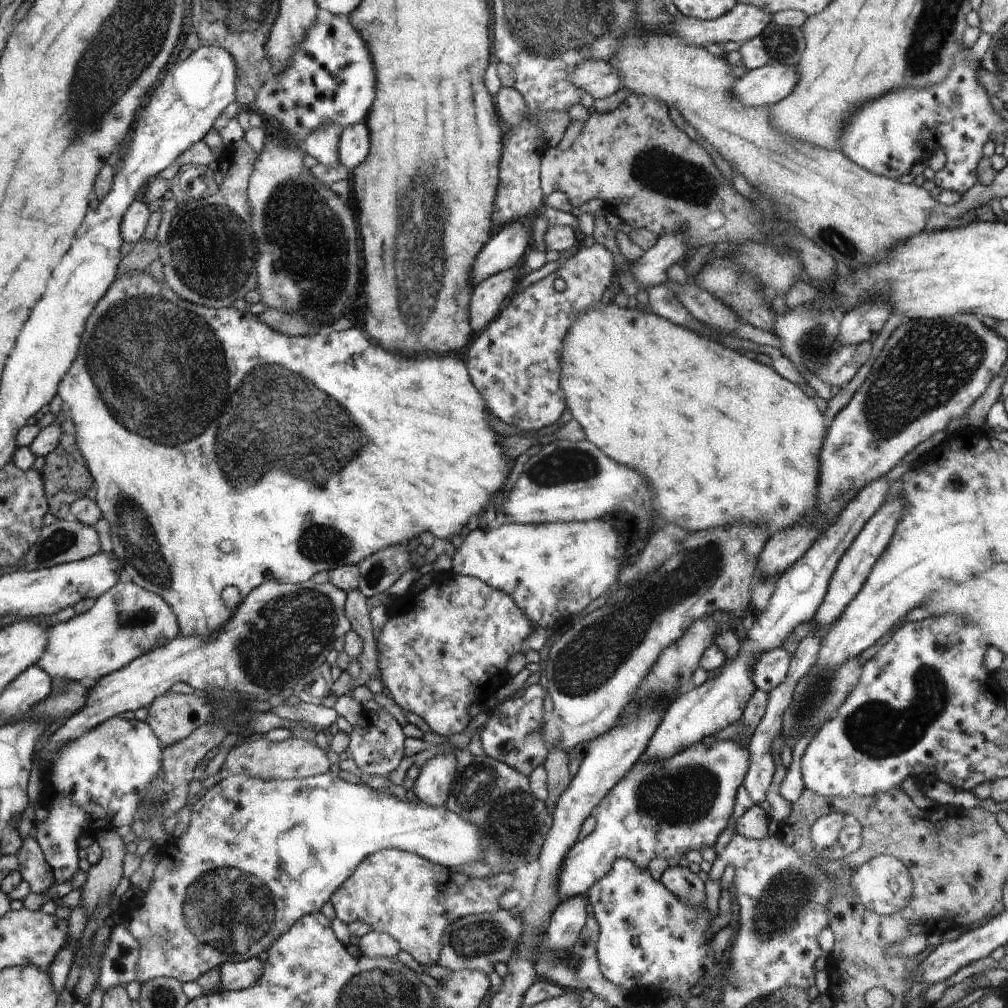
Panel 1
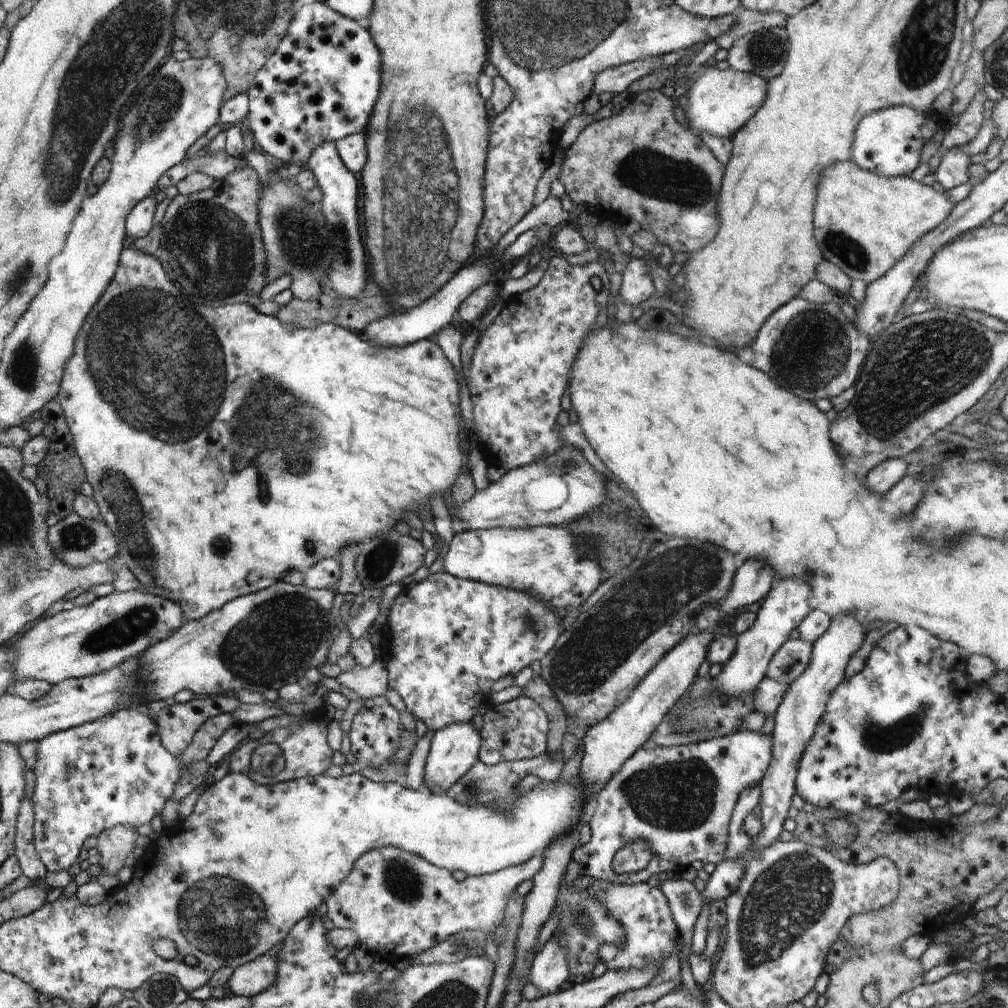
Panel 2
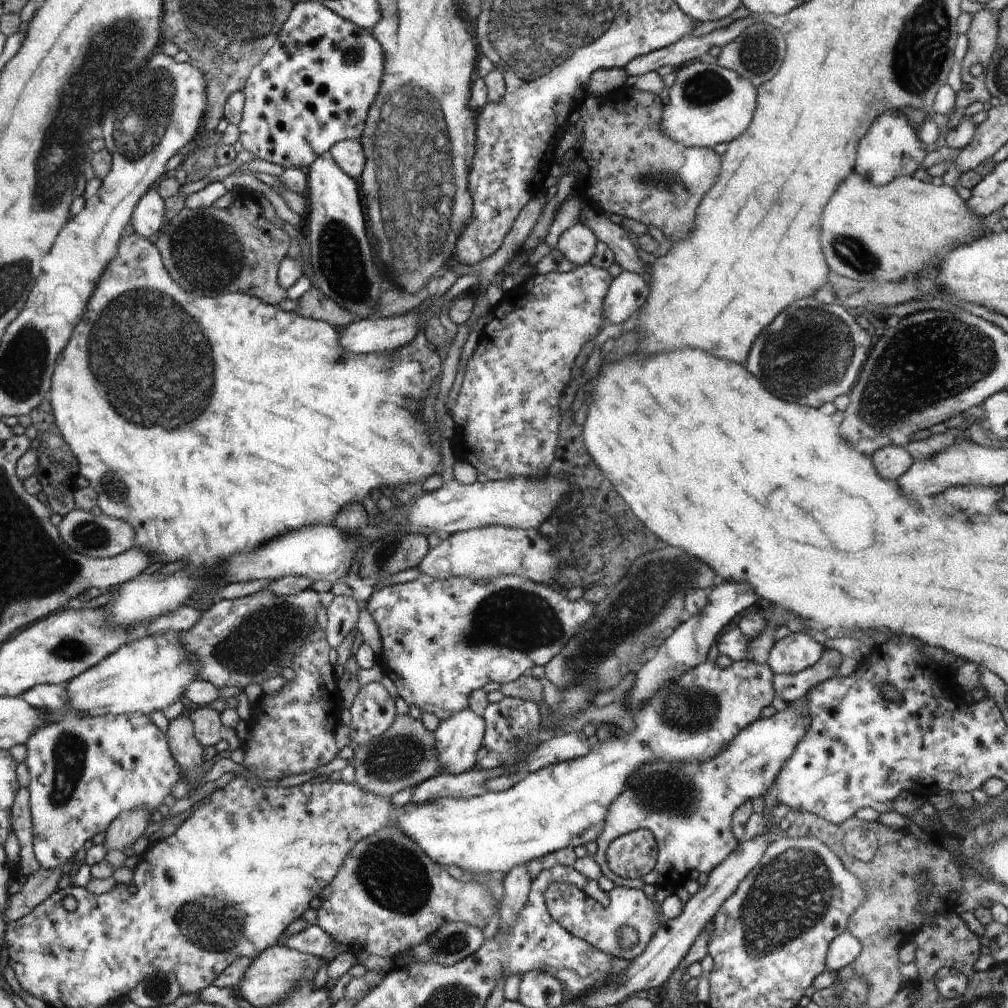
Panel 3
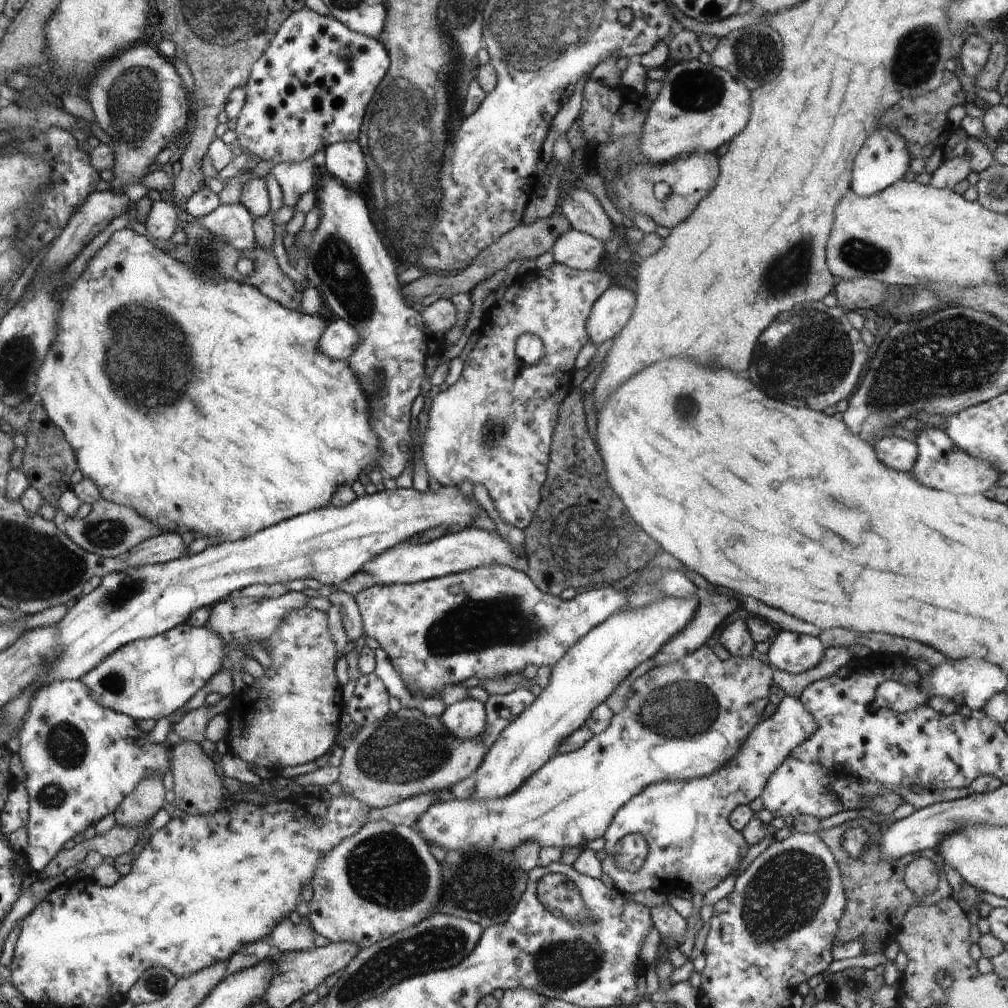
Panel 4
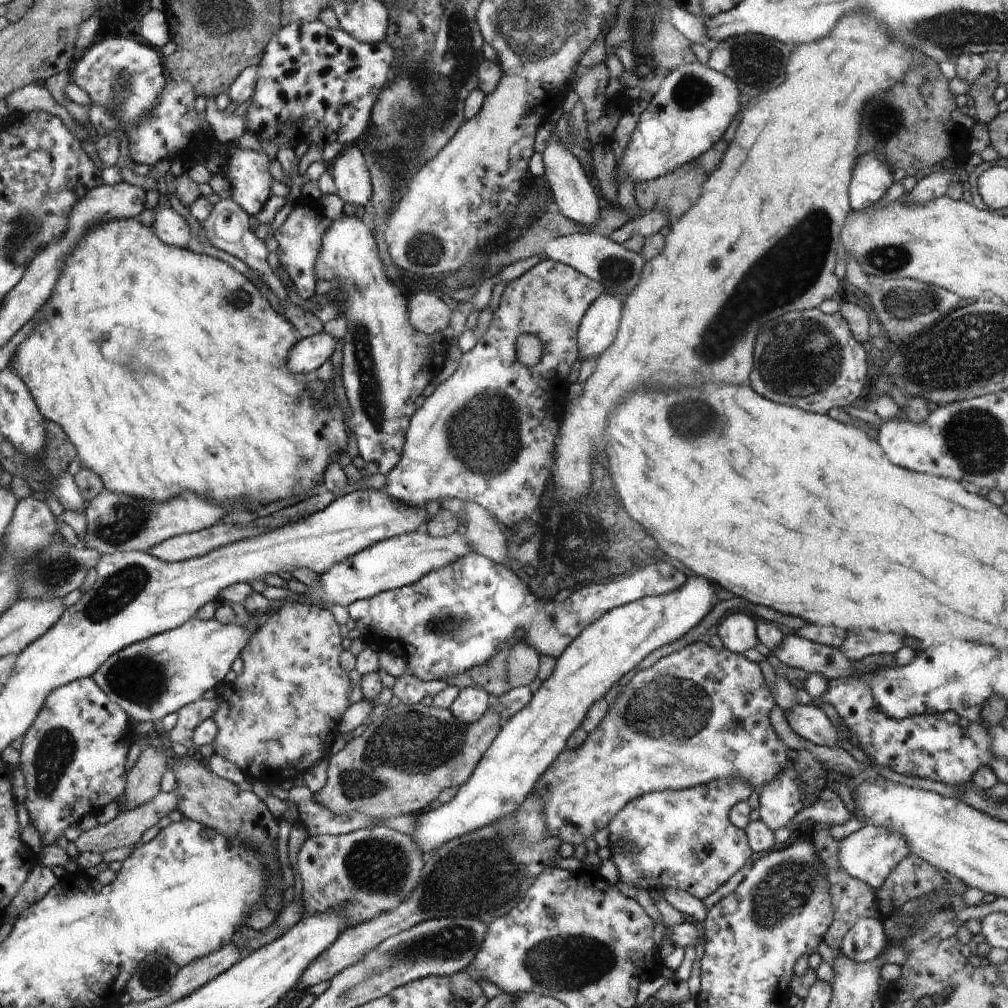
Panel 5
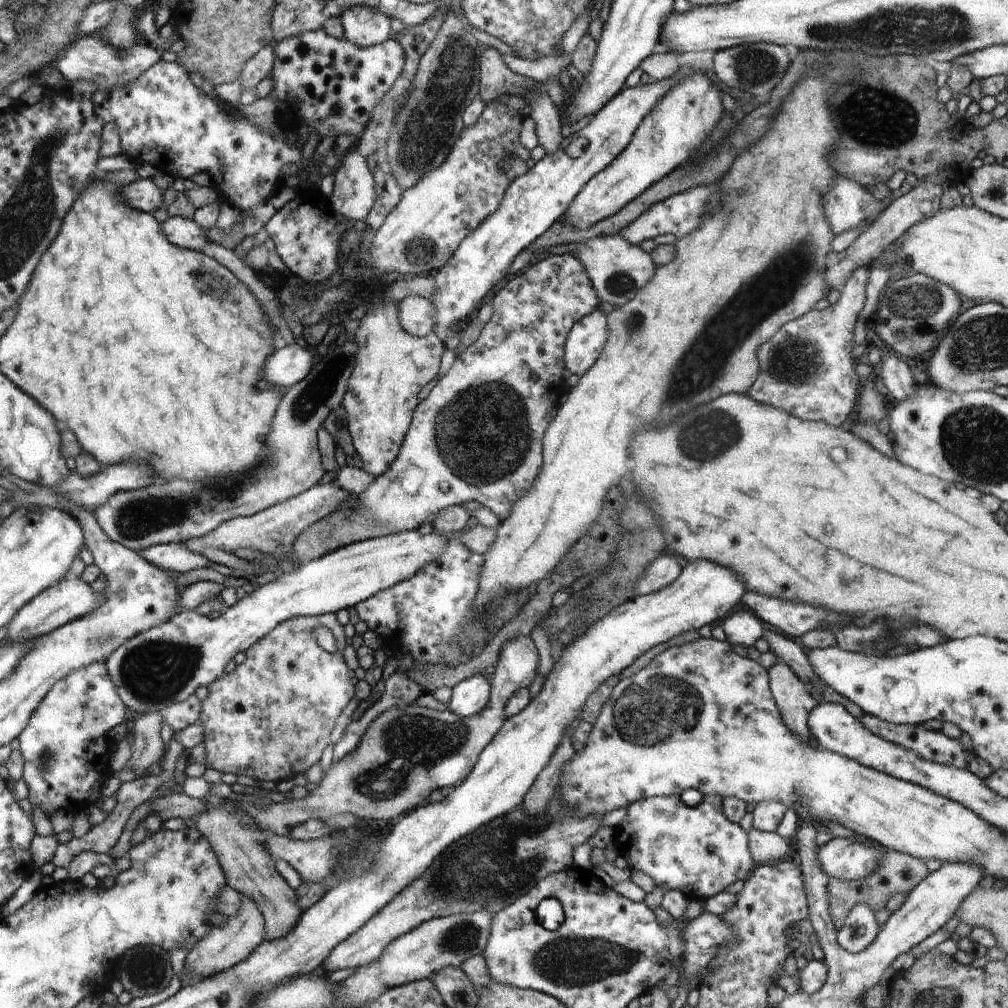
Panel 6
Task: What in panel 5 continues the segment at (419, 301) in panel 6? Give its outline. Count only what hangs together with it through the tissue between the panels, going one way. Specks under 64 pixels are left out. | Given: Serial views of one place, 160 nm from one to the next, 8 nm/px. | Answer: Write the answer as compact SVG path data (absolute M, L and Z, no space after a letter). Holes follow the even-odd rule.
M420 291L412 294L409 301L409 316L413 327L432 335L441 332L450 324L450 308L436 295Z

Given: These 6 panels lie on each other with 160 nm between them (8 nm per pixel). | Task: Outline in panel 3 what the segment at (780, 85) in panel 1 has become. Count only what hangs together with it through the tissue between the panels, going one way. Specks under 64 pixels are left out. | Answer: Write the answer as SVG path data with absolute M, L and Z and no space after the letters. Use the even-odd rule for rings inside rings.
M692 62L676 70L670 101L663 107L661 125L665 135L687 147L711 148L738 138L750 126L756 105L757 87L732 69L717 64Z

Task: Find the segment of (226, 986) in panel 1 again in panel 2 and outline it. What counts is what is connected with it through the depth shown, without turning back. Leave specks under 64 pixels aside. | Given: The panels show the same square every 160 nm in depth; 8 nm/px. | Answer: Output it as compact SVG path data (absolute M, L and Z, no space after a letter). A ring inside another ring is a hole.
M269 955L259 956L236 967L227 982L229 993L251 997L260 994L276 980L277 960Z

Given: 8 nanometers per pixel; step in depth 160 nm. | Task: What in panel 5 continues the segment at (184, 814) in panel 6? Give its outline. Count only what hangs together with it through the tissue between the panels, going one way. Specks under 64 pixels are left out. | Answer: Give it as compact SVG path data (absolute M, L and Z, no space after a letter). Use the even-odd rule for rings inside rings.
M175 791L161 792L150 803L143 804L142 807L131 811L121 810L118 816L110 822L104 825L98 824L90 830L82 831L75 840L76 848L80 852L104 853L111 848L118 848L118 846L134 846L138 844L140 837L148 828L154 826L154 824L157 825L164 816L168 816L176 808L178 808L178 800Z

